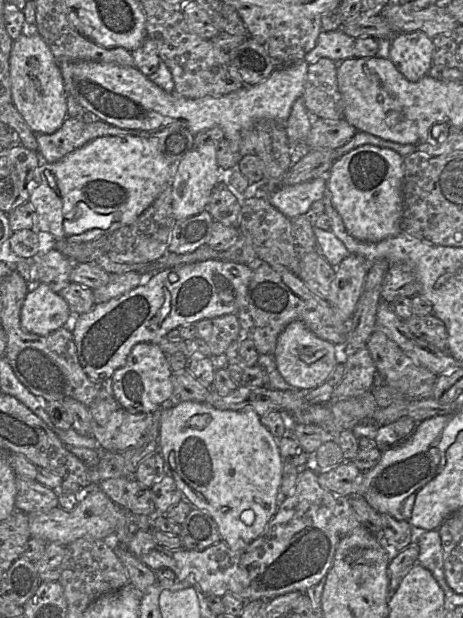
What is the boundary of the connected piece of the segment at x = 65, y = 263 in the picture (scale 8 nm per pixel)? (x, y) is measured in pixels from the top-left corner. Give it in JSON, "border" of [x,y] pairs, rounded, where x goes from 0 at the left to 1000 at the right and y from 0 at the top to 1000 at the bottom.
{"border":[[[121,403],[102,408],[82,408],[65,432],[63,460],[99,460],[119,474],[153,458],[151,442],[158,426]]]}

